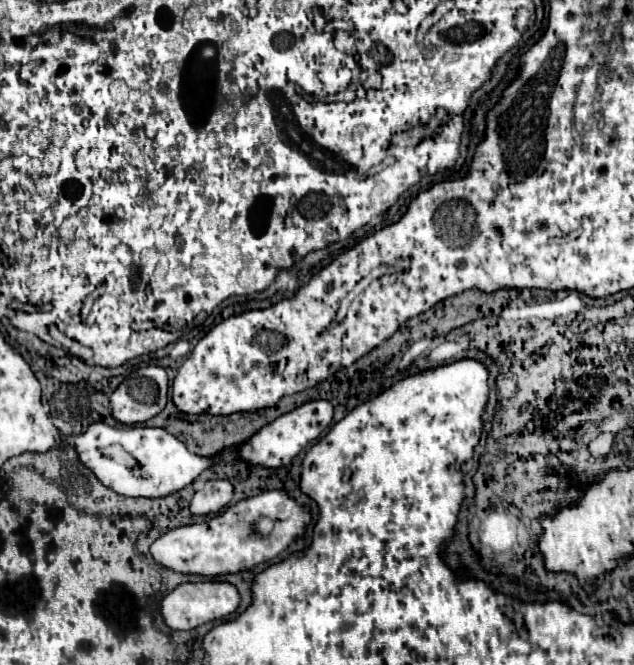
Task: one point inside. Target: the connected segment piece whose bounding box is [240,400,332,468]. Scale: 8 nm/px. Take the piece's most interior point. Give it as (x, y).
(277, 443)

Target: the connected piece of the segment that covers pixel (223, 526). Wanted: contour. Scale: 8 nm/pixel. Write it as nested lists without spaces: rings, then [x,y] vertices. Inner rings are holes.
[[[270,490],[254,498],[240,500],[238,504],[226,508],[208,522],[168,530],[150,546],[150,554],[158,564],[172,568],[176,572],[202,576],[232,574],[254,568],[256,564],[262,564],[278,556],[296,536],[304,534],[308,522],[310,514],[306,508],[298,506],[292,498],[288,498],[286,492]],[[266,518],[274,522],[270,530],[260,528],[260,522]]]

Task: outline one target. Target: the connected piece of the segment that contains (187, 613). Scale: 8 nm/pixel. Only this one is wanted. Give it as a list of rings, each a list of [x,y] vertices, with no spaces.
[[[204,580],[204,582],[184,582],[178,584],[172,592],[168,592],[162,598],[160,610],[162,610],[162,618],[164,622],[172,628],[172,630],[192,630],[200,624],[224,618],[228,614],[232,614],[240,604],[240,596],[238,590],[230,584],[230,582],[216,582],[216,580]]]

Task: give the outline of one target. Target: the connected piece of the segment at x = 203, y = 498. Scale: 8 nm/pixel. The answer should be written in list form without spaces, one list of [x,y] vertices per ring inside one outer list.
[[[210,480],[206,482],[192,498],[192,514],[214,514],[220,512],[232,500],[232,484],[228,480]]]

